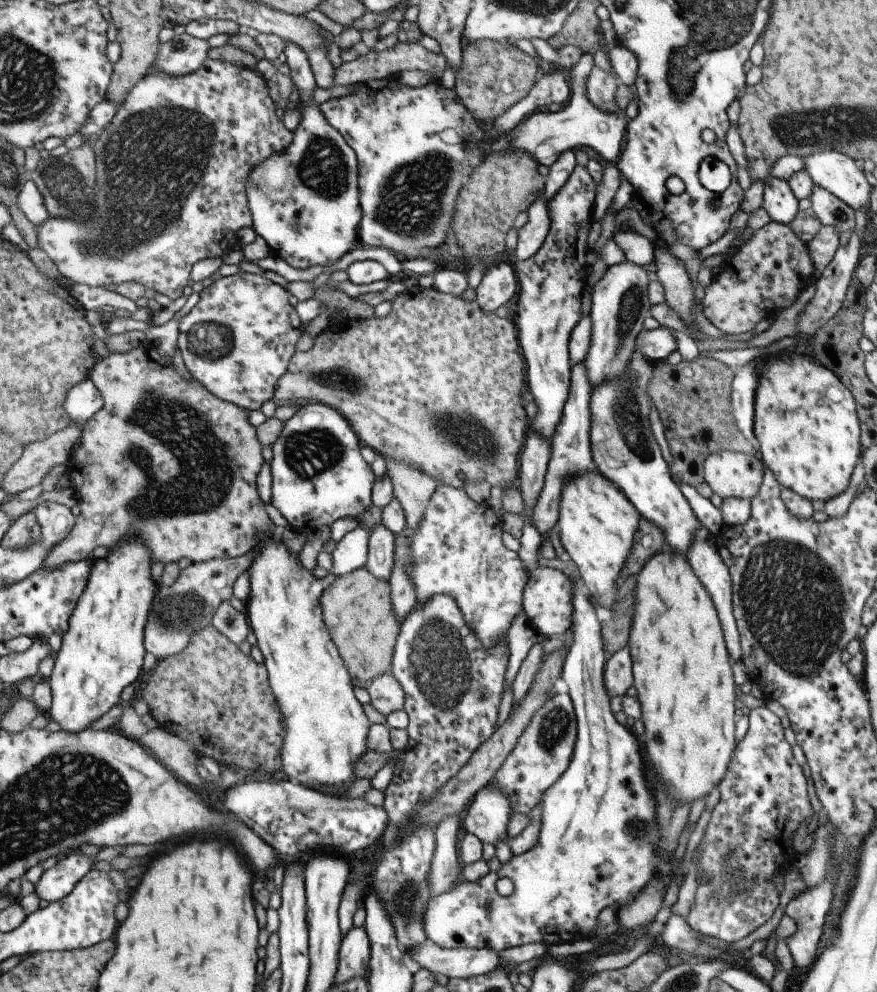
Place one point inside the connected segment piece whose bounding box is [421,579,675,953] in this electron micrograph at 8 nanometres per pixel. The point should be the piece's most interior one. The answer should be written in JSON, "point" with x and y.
{"point":[594,849]}

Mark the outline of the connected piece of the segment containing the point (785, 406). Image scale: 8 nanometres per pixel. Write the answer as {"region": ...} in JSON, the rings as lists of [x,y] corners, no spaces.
{"region":[[[789,347],[789,350],[783,350],[783,358],[779,358],[776,355],[769,355],[761,359],[761,364],[755,368],[755,376],[757,376],[757,386],[755,386],[755,392],[753,392],[753,422],[752,431],[757,439],[757,456],[762,461],[764,467],[775,476],[777,484],[781,488],[787,488],[798,494],[807,500],[829,500],[842,494],[843,490],[847,488],[849,484],[849,478],[853,472],[853,468],[860,460],[861,446],[860,446],[860,428],[858,418],[856,415],[856,408],[854,405],[853,397],[851,393],[845,388],[844,384],[838,379],[831,370],[821,366],[821,364],[815,364],[815,360],[812,358],[810,351],[798,351],[795,347]]]}

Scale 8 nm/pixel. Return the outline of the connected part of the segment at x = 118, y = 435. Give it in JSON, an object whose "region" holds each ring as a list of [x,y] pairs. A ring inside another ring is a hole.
{"region":[[[147,345],[133,348],[133,350],[123,352],[123,354],[109,353],[109,356],[102,360],[99,359],[93,365],[88,378],[93,382],[97,392],[101,394],[103,402],[101,408],[83,423],[79,448],[76,450],[74,457],[71,457],[66,464],[69,479],[73,481],[73,488],[79,494],[79,515],[74,517],[75,524],[73,524],[71,532],[62,540],[59,540],[50,552],[47,552],[47,556],[43,558],[41,568],[57,568],[57,566],[67,564],[67,562],[85,560],[90,558],[90,552],[96,546],[103,546],[107,549],[113,548],[129,536],[135,536],[137,540],[141,540],[145,544],[145,548],[149,550],[149,562],[151,564],[155,562],[167,564],[177,563],[177,560],[181,560],[181,558],[187,558],[191,563],[205,562],[211,559],[235,558],[253,549],[261,536],[275,534],[278,529],[267,518],[267,514],[263,509],[264,504],[257,494],[257,472],[261,468],[261,462],[264,461],[261,458],[262,446],[259,444],[257,436],[255,436],[255,425],[247,422],[248,410],[243,410],[239,406],[233,406],[230,402],[215,398],[199,382],[193,380],[191,375],[189,378],[183,378],[175,370],[169,358],[159,356],[155,352],[155,348]]]}

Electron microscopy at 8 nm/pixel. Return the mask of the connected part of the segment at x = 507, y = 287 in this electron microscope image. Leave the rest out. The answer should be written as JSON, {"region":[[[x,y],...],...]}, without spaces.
{"region":[[[506,263],[486,268],[475,288],[475,300],[481,312],[491,312],[499,306],[509,306],[515,299],[517,279],[514,269]]]}

